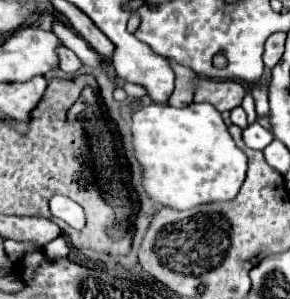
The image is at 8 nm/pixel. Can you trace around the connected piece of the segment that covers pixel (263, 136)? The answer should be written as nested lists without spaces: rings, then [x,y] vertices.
[[[252,123],[252,125],[248,125],[242,137],[244,137],[246,147],[250,147],[250,149],[260,149],[260,151],[274,139],[274,135],[270,135],[268,129],[260,127],[260,123]]]

